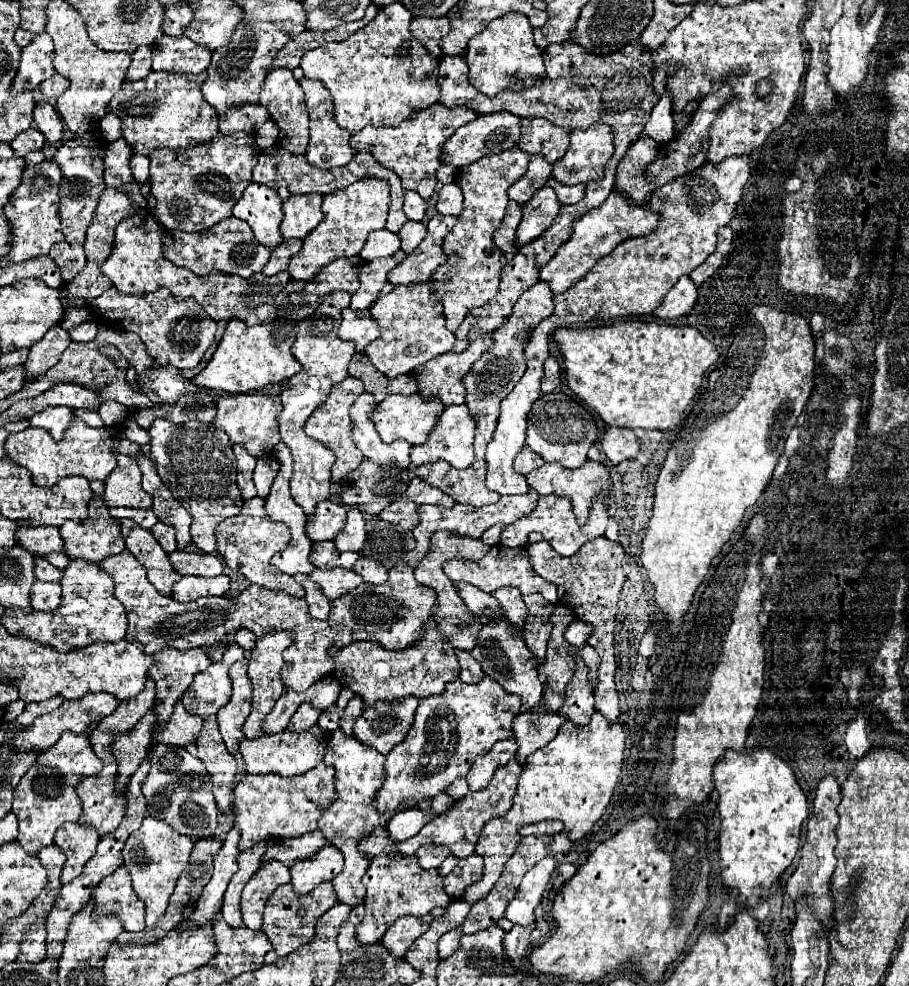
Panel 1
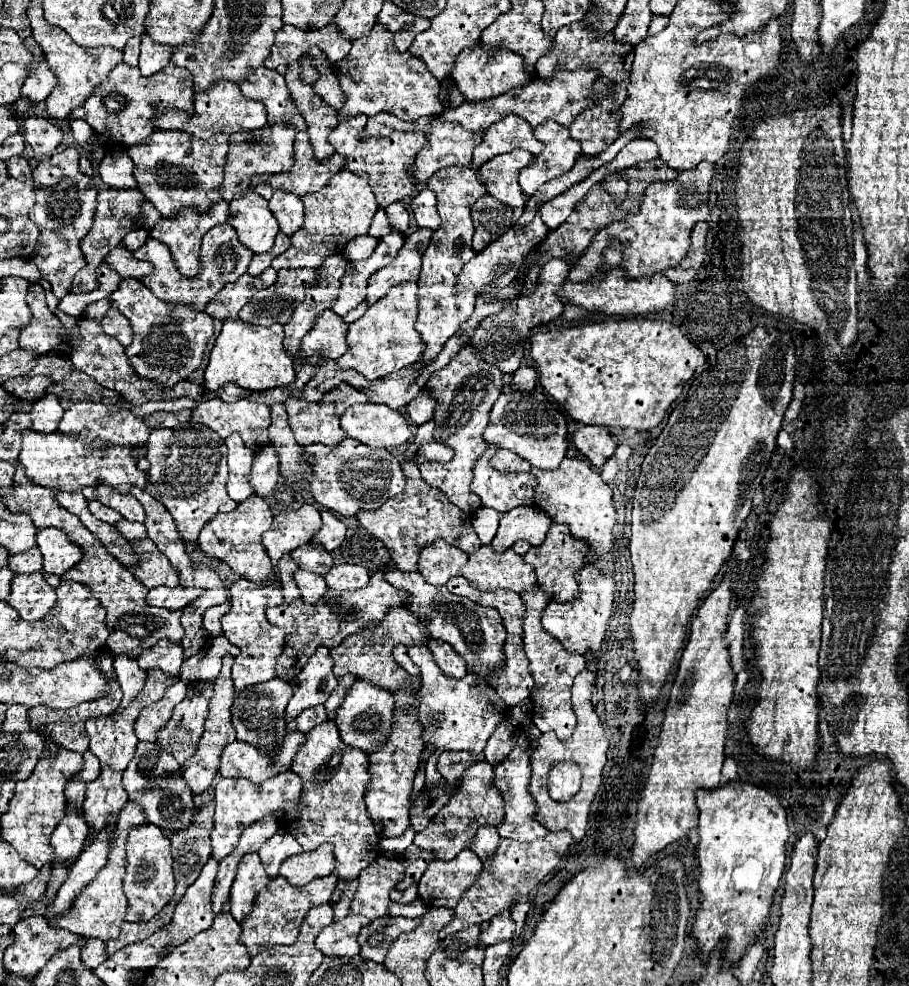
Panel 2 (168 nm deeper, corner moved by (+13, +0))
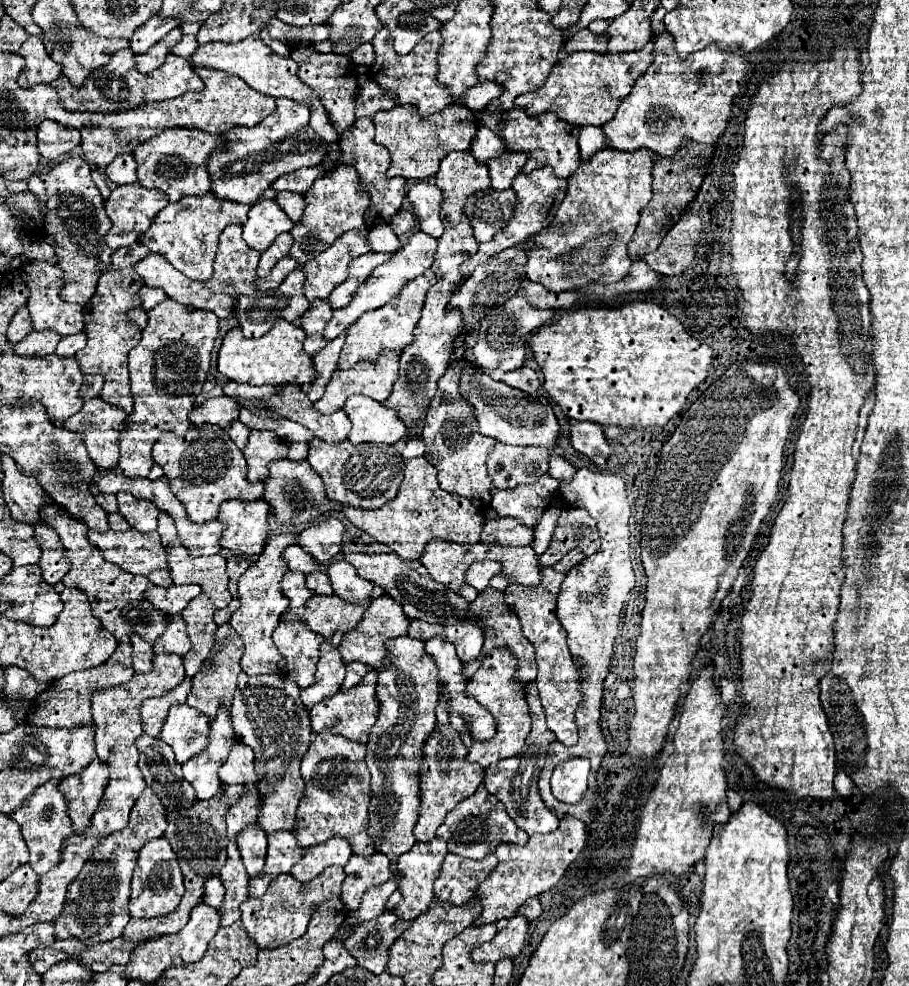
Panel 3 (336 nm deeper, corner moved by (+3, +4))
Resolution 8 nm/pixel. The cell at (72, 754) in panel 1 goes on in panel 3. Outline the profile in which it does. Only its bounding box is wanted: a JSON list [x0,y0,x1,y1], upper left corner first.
[10,779,72,875]

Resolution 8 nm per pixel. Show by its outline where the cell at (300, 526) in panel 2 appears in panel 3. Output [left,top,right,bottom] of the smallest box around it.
[230,533,298,675]

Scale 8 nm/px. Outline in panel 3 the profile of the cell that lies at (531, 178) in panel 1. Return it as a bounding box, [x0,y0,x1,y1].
[488,153,528,189]

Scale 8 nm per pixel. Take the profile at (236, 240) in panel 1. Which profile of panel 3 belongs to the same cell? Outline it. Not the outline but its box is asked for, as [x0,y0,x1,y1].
[134,225,260,319]

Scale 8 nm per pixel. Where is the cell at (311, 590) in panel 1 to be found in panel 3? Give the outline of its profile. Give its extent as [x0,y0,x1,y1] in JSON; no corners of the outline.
[306,571,332,595]

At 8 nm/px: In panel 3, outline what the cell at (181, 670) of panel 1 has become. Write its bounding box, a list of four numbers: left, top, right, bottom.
[154,615,190,657]

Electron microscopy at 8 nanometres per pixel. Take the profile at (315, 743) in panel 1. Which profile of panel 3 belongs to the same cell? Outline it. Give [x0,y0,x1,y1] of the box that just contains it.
[218,743,258,785]

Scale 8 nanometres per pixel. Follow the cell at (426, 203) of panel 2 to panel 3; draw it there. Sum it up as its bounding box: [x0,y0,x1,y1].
[408,181,444,239]

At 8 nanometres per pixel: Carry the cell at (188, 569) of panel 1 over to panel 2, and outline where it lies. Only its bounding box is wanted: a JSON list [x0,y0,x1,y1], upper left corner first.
[130,539,178,589]

